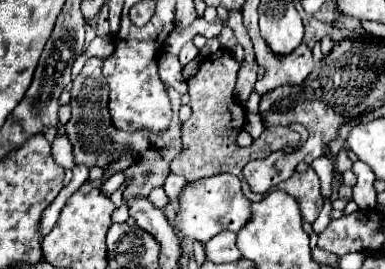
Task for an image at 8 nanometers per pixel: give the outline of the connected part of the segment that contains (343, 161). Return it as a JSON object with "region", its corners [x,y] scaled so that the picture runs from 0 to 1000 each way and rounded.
{"region":[[[896,520],[886,558],[881,561],[881,580],[875,580],[875,632],[891,647],[891,639],[901,639],[901,632],[912,632],[912,595],[906,595],[904,580],[906,539]]]}

